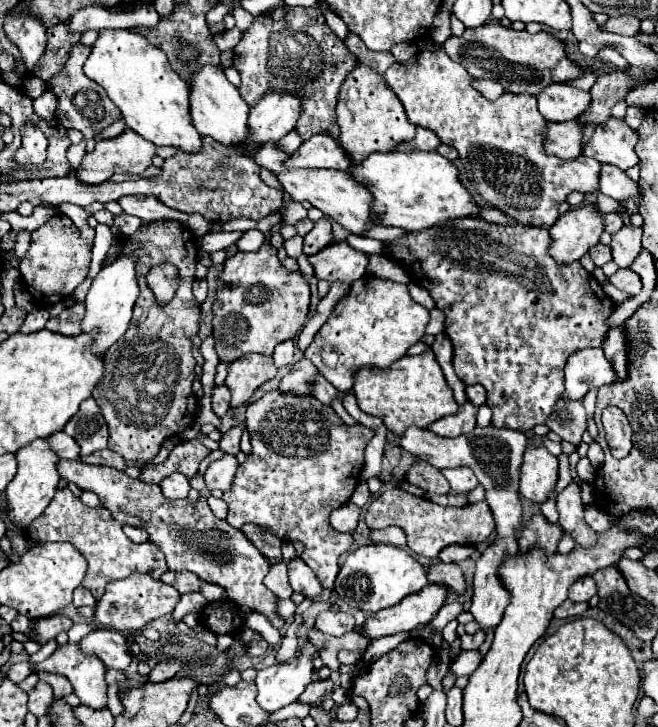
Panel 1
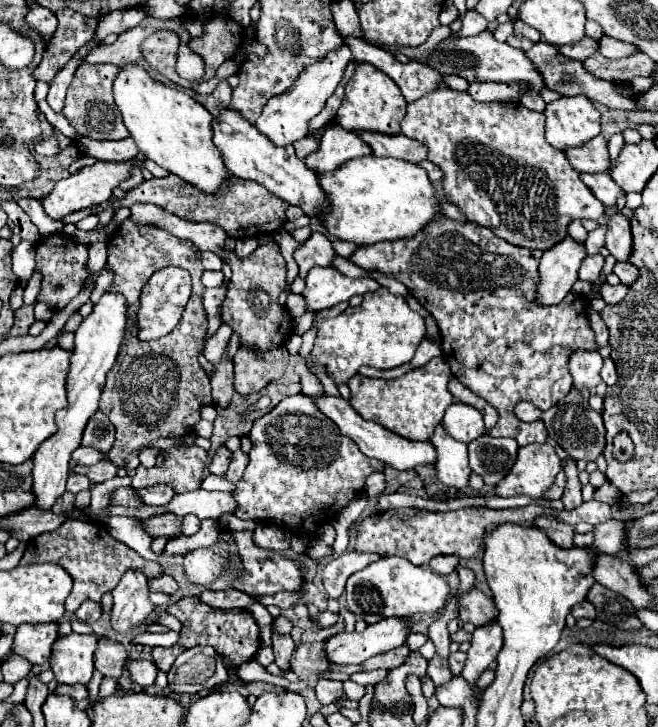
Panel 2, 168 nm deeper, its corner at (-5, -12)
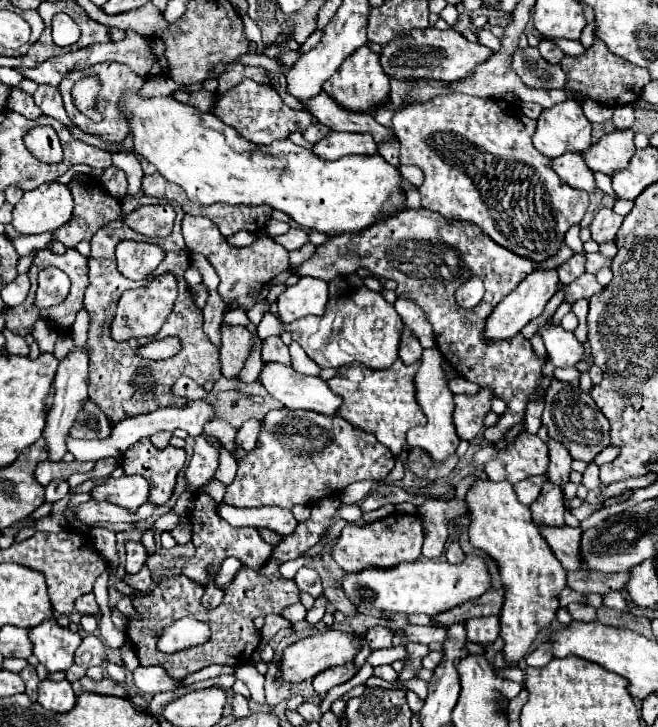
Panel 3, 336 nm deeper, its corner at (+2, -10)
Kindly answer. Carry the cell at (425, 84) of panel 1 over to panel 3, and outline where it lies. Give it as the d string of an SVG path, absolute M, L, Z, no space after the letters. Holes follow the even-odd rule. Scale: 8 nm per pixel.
M443 94L437 96L429 102L419 102L419 104L409 104L403 110L399 110L393 116L393 130L397 134L397 140L401 144L401 164L415 164L423 170L425 174L425 182L419 186L419 194L423 196L423 208L439 212L443 218L449 220L469 220L473 224L477 224L491 240L495 240L497 244L505 246L507 250L531 258L533 262L543 262L545 258L551 258L563 244L565 232L573 226L579 224L589 208L589 194L575 190L571 186L565 186L565 182L561 182L561 178L557 178L557 174L553 174L553 168L549 166L551 158L545 158L535 146L533 146L533 134L537 130L537 120L531 120L529 116L521 114L521 108L515 104L505 104L505 100L495 100L495 98L471 98L465 94Z

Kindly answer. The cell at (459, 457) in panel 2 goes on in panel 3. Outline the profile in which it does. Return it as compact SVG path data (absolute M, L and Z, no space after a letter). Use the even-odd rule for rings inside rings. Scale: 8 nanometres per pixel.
M427 348L423 350L423 358L421 358L421 370L415 376L415 386L417 386L417 402L421 406L421 410L427 416L427 424L425 426L417 426L413 430L407 432L407 446L409 448L421 448L427 454L431 454L431 458L435 462L443 462L447 460L451 454L455 454L457 446L459 446L459 438L453 426L453 394L447 388L447 378L445 372L441 368L443 364L443 356L439 354L437 348Z

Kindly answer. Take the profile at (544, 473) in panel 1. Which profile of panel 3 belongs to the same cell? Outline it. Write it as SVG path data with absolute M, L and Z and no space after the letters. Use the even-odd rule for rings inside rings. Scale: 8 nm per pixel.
M523 432L519 438L509 442L501 456L485 466L489 480L505 480L509 484L517 484L525 478L545 474L549 466L547 444L539 436Z

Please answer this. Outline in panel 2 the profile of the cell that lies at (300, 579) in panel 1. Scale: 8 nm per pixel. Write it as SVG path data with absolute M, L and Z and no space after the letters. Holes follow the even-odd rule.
M244 530L244 532L230 532L236 546L238 546L238 556L242 560L242 578L238 582L234 582L232 586L236 590L242 590L250 596L260 596L260 594L276 594L276 592L282 592L282 590L288 590L288 592L294 592L294 590L300 590L304 580L300 576L300 570L296 568L294 560L278 554L278 552L272 552L272 550L266 550L266 548L258 548L254 544L254 530Z

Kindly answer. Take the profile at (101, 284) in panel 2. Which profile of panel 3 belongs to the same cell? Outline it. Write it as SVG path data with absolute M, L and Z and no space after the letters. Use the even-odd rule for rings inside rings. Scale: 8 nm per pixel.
M83 308L71 328L71 336L75 344L79 344L81 348L87 348L87 328L89 328L89 312Z

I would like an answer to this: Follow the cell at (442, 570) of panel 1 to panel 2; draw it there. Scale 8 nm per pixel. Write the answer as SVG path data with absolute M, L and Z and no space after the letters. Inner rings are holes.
M470 590L460 596L460 616L462 622L472 622L474 626L486 626L498 618L494 600L480 590Z

